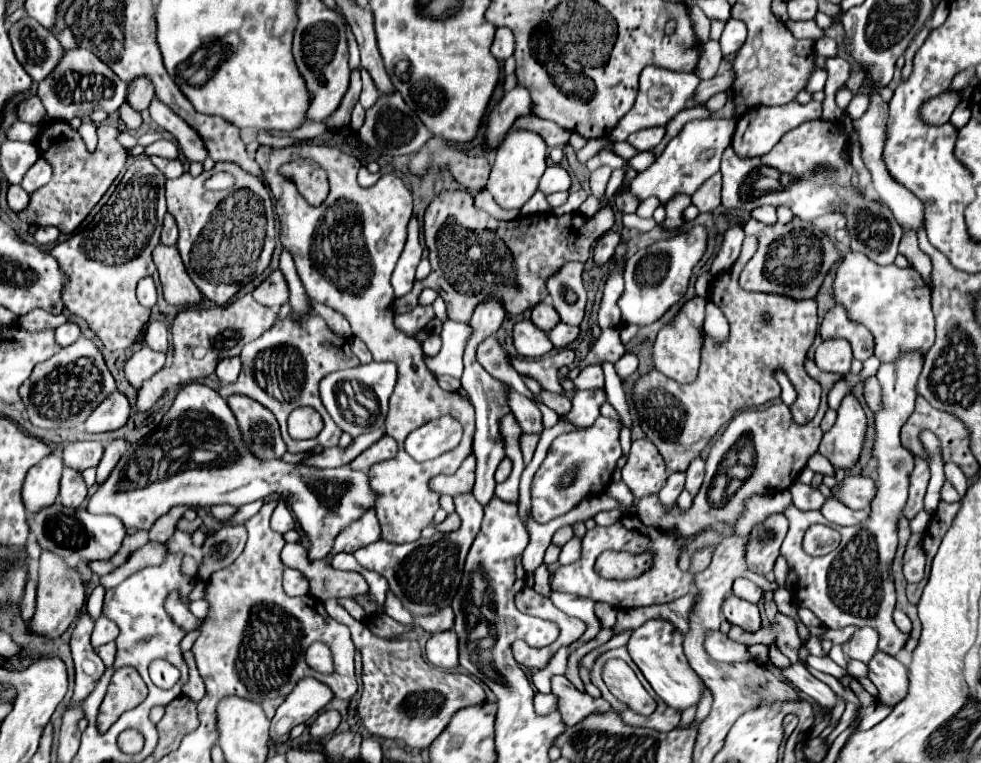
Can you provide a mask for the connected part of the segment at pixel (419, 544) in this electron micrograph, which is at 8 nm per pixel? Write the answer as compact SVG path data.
M472 493L456 495L454 505L456 505L456 513L462 515L462 525L452 533L434 535L432 541L428 539L428 543L426 539L418 539L402 545L378 541L354 553L354 557L362 567L386 577L390 589L402 601L404 609L408 609L412 615L428 615L438 611L438 607L446 607L448 601L454 597L454 591L458 591L458 583L462 579L462 563L468 555L474 535L478 533L484 513L482 513L482 505L472 497Z

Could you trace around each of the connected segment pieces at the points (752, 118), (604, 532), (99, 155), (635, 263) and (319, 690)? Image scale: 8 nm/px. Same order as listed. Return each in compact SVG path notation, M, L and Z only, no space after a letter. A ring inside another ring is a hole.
M790 101L786 105L780 107L752 107L746 113L742 113L738 117L738 125L734 131L734 139L732 139L732 147L738 155L744 157L758 157L758 155L766 155L780 139L784 133L788 133L790 129L798 127L800 123L812 121L812 119L820 119L822 115L822 105L818 101L810 101L806 105L800 105L798 101Z
M624 515L620 517L614 525L610 527L600 527L596 525L592 531L588 531L582 539L582 555L578 561L558 567L556 573L552 575L552 591L562 591L562 593L574 593L574 595L582 595L586 599L592 601L604 601L610 603L616 609L632 609L632 607L646 607L646 605L654 605L654 603L670 603L676 601L680 597L684 597L686 593L690 593L692 583L694 583L694 575L704 571L710 565L710 557L714 547L702 547L698 551L692 553L690 557L690 569L682 571L678 569L678 557L688 549L688 545L698 537L696 535L688 535L688 537L676 537L670 535L654 525L644 525L640 519L632 517L632 515ZM642 549L652 549L654 555L654 567L646 573L642 573L636 579L628 579L628 581L610 581L600 577L594 571L594 561L605 550L616 551L642 551Z
M28 97L16 107L18 119L30 125L40 127L40 133L36 137L36 147L40 149L40 155L50 161L52 165L52 179L42 185L40 189L30 193L30 201L26 209L18 211L16 215L20 221L28 225L54 225L62 233L72 233L92 211L92 207L102 199L102 195L108 191L112 181L122 171L128 149L118 143L120 129L112 125L98 125L100 129L100 141L96 153L88 153L78 131L70 127L66 121L44 121L46 109L42 107L42 101L38 97Z
M696 225L690 231L682 231L670 239L656 241L646 249L638 249L624 265L624 293L618 301L622 311L622 323L636 323L640 327L658 321L674 303L678 303L690 285L692 269L706 253L708 231L704 225Z
M312 677L302 679L302 683L298 683L276 709L276 715L270 723L270 741L278 745L288 743L292 727L316 715L332 699L334 695L330 695L330 687L322 687L322 683Z

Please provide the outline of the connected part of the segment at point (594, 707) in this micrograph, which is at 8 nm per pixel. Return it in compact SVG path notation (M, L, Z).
M564 675L552 677L552 691L558 699L558 713L562 715L562 721L566 725L574 725L582 721L590 713L602 713L610 709L610 703L606 699L592 698L588 693L580 693L572 687L572 683Z

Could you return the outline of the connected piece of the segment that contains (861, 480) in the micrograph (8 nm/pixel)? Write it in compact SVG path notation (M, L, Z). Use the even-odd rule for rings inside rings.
M846 475L832 487L832 495L850 509L866 509L874 497L874 481L864 475Z

